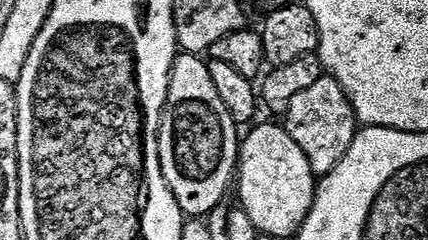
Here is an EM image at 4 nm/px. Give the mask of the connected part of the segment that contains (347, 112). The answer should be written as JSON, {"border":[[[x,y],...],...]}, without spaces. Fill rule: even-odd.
{"border":[[[329,74],[322,75],[320,82],[315,82],[309,90],[304,90],[301,94],[296,94],[296,98],[292,98],[292,106],[288,106],[284,117],[284,127],[292,142],[296,142],[300,150],[304,150],[308,166],[318,178],[328,175],[342,161],[344,154],[348,154],[348,146],[352,146],[354,135],[360,130],[358,119],[354,116],[354,107],[348,102],[340,82],[336,82]]]}

